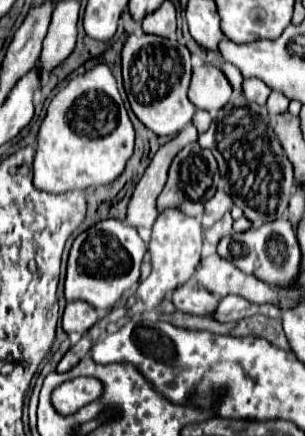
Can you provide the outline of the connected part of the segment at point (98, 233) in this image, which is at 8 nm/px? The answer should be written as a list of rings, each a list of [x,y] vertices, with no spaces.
[[[106,219],[80,233],[70,249],[68,271],[64,283],[66,301],[88,301],[96,309],[110,309],[114,303],[138,283],[140,263],[146,253],[144,241],[138,237],[136,229],[118,219]]]

